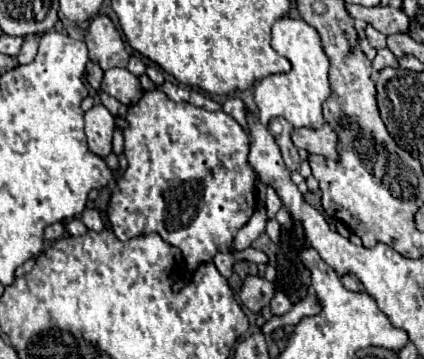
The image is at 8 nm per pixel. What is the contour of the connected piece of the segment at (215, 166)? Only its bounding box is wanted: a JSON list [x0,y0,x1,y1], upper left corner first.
[106,90,256,270]

